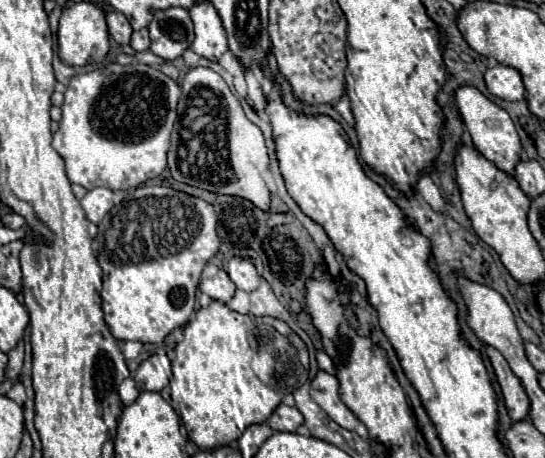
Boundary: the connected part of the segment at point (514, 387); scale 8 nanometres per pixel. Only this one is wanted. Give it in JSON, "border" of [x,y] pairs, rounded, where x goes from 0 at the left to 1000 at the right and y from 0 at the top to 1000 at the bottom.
{"border":[[[890,753],[890,771],[905,797],[905,810],[912,819],[923,871],[927,871],[927,889],[934,897],[934,910],[941,919],[956,919],[967,910],[971,902],[971,867],[963,862],[952,828],[938,814],[927,779],[901,753]]]}

